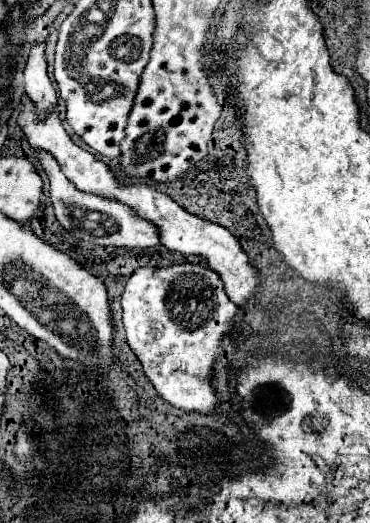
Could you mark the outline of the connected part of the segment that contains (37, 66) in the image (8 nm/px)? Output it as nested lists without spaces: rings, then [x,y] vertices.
[[[44,42],[36,44],[30,52],[28,64],[24,68],[24,92],[38,106],[40,112],[46,112],[56,104],[56,90],[46,72]]]

